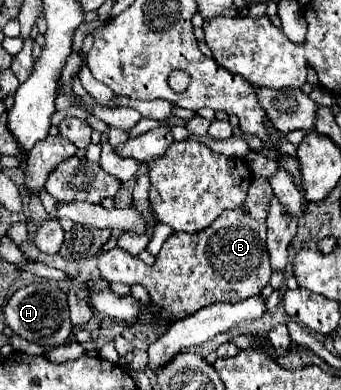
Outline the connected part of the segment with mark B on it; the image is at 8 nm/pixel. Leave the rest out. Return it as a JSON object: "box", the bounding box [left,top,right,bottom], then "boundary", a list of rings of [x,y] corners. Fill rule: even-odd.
{"box":[98,177,274,325],"boundary":[[[256,177],[246,201],[230,211],[224,211],[210,227],[198,233],[172,233],[156,255],[154,265],[146,265],[138,255],[114,247],[98,255],[98,269],[108,283],[142,285],[150,293],[152,305],[168,321],[168,325],[196,313],[204,305],[216,301],[238,303],[258,295],[270,281],[272,267],[266,249],[266,215],[274,193],[268,179]]]}

